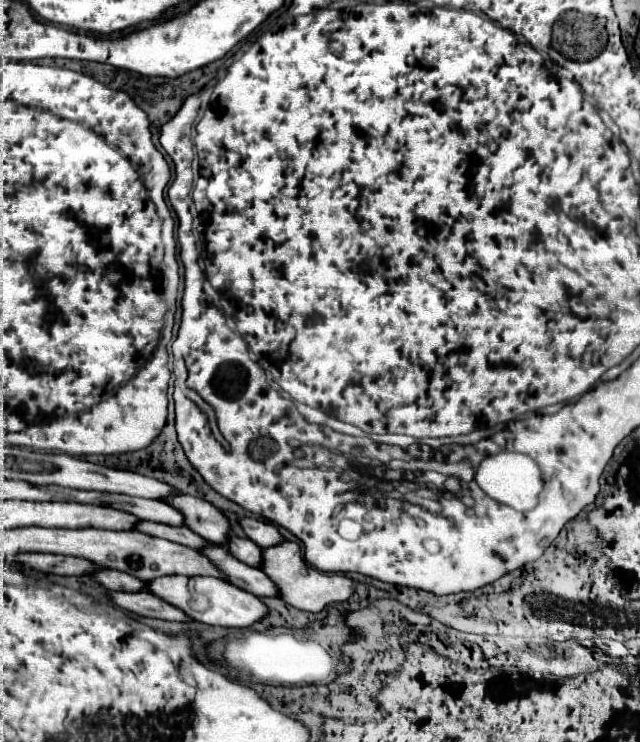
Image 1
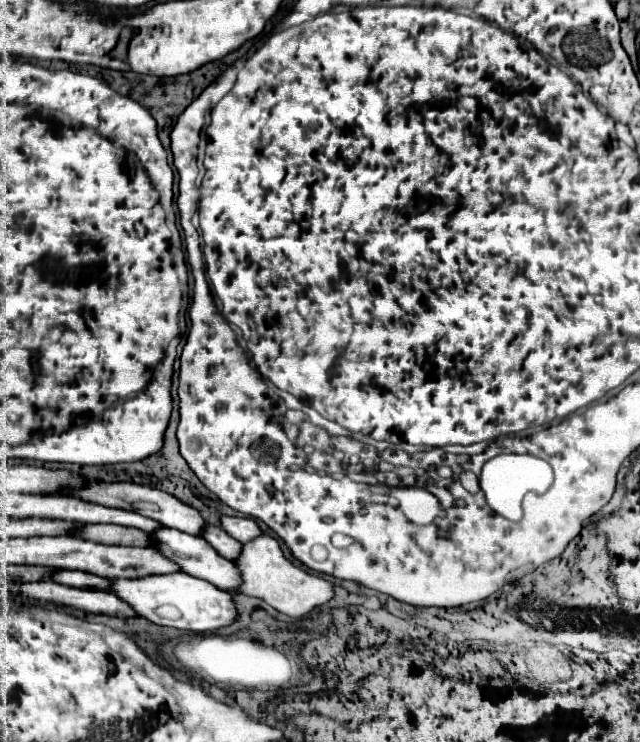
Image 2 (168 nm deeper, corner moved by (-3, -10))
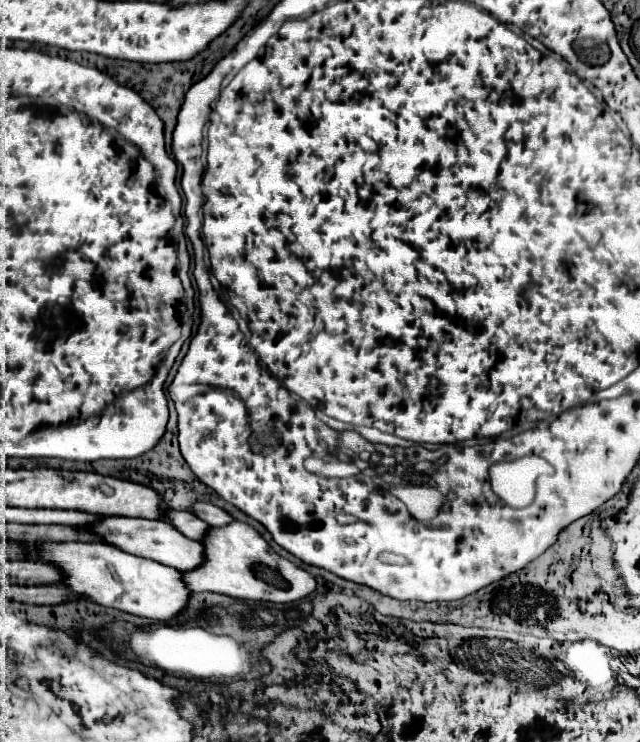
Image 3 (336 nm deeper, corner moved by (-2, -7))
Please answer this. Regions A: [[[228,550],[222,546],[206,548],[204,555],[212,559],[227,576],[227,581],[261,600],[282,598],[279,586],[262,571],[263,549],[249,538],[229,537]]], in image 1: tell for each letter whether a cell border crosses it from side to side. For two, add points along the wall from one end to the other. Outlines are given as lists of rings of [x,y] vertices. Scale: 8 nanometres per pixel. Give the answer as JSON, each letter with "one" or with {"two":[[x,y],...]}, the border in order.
{"A":{"two":[[227,552],[230,552],[246,564],[261,569]]}}

